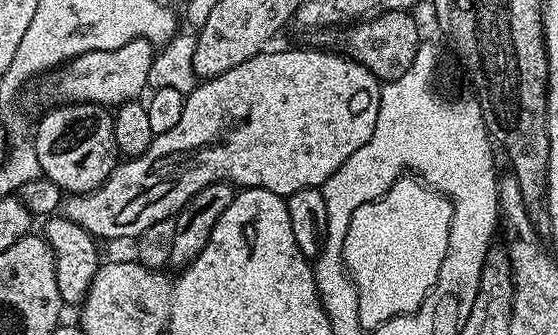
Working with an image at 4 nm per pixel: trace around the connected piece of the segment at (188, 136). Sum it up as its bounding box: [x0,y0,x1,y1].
[61,48,383,241]

